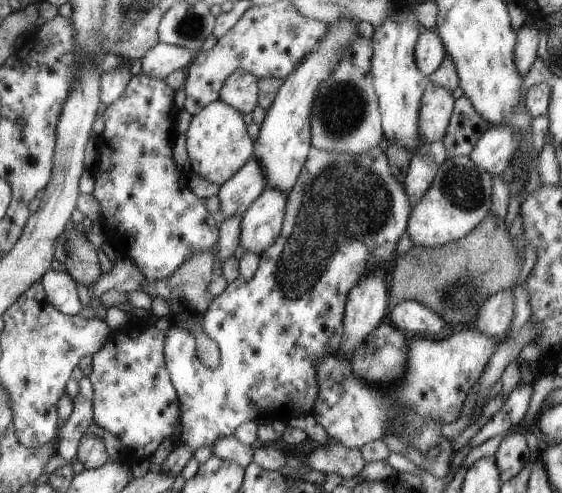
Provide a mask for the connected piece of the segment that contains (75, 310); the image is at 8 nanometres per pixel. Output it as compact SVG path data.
M49 268L40 281L41 285L44 285L50 301L61 313L65 313L69 317L80 315L83 305L77 294L77 282L69 272Z

